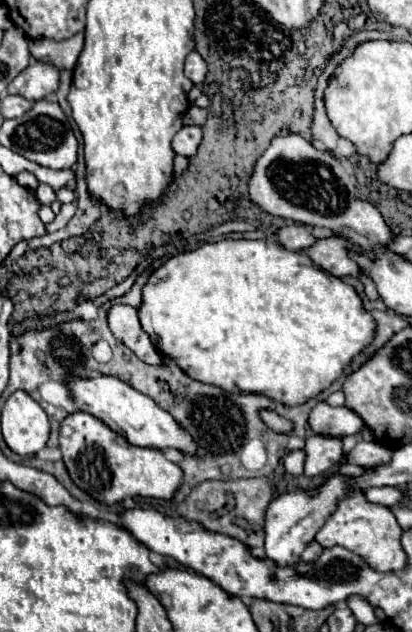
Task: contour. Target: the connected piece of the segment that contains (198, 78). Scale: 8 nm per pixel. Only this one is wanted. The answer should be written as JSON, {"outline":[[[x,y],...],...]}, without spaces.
{"outline":[[[193,50],[187,60],[185,60],[185,74],[189,80],[193,80],[193,84],[203,84],[207,68],[205,68],[205,60],[201,60],[201,54],[197,50]]]}

